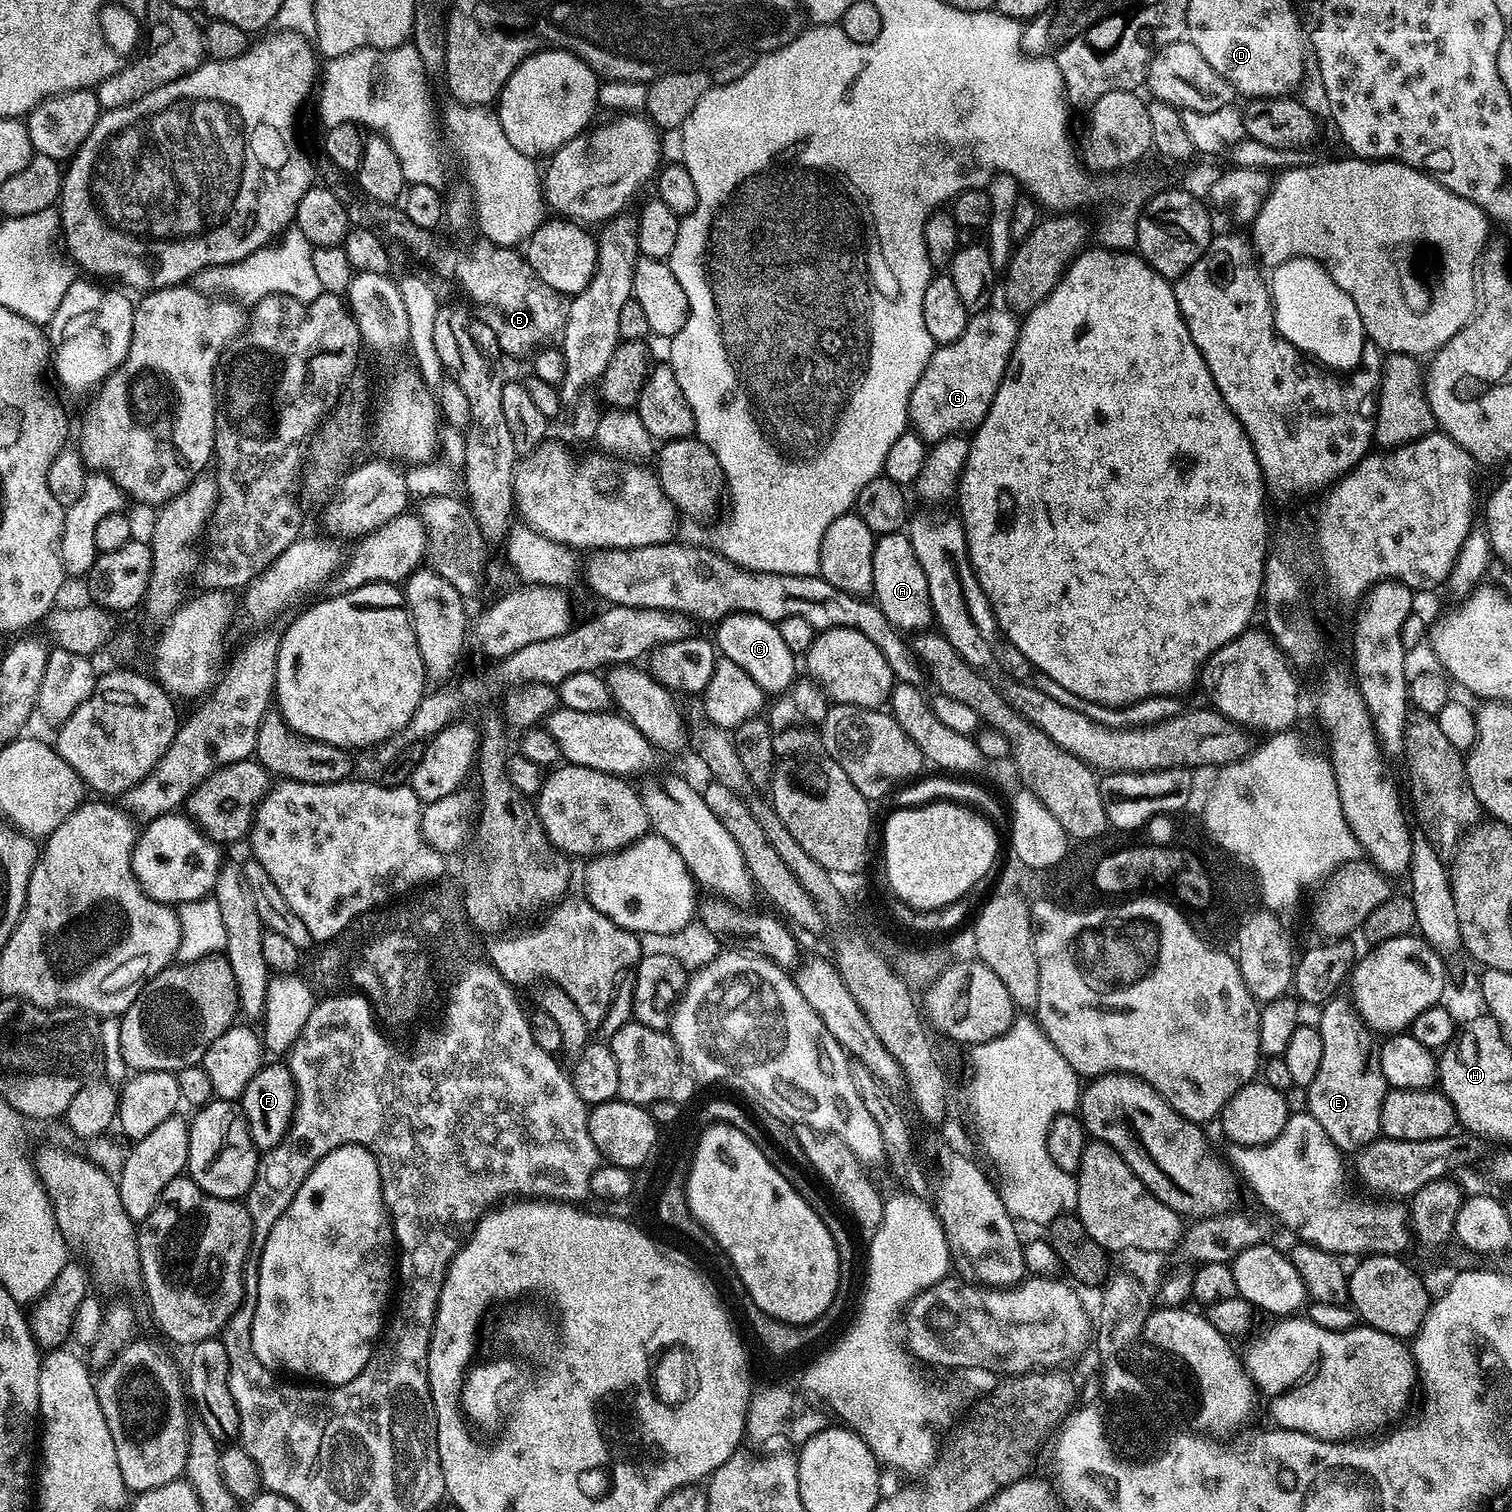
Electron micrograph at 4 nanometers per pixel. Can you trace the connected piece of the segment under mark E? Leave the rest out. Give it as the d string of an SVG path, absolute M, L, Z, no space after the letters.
M1333 998L1319 1009L1318 1029L1322 1040L1322 1060L1314 1080L1307 1086L1307 1112L1318 1122L1318 1126L1322 1126L1322 1130L1326 1130L1326 1134L1330 1134L1330 1142L1334 1142L1341 1153L1355 1154L1381 1135L1382 1102L1390 1089L1382 1074L1377 1037L1361 1018L1355 1003L1348 998L1340 999Z

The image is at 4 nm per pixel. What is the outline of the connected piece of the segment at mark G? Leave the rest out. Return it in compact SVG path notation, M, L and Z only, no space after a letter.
M989 306L984 312L975 313L959 338L939 345L922 378L918 378L910 396L908 419L916 435L926 442L975 430L990 410L1016 348L1021 325L1015 311L996 307Z

